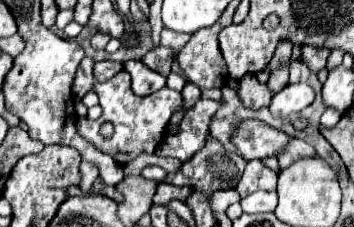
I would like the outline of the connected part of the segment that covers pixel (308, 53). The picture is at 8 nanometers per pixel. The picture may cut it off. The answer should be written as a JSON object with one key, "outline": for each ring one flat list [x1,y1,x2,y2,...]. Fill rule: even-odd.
{"outline":[[303,47,301,49,301,53,303,53,303,61,305,61,305,65,309,67,309,71,311,73,317,73,317,71,321,71,323,67,325,67,325,63,327,63,327,57,329,57,329,49,315,49,315,47]]}

